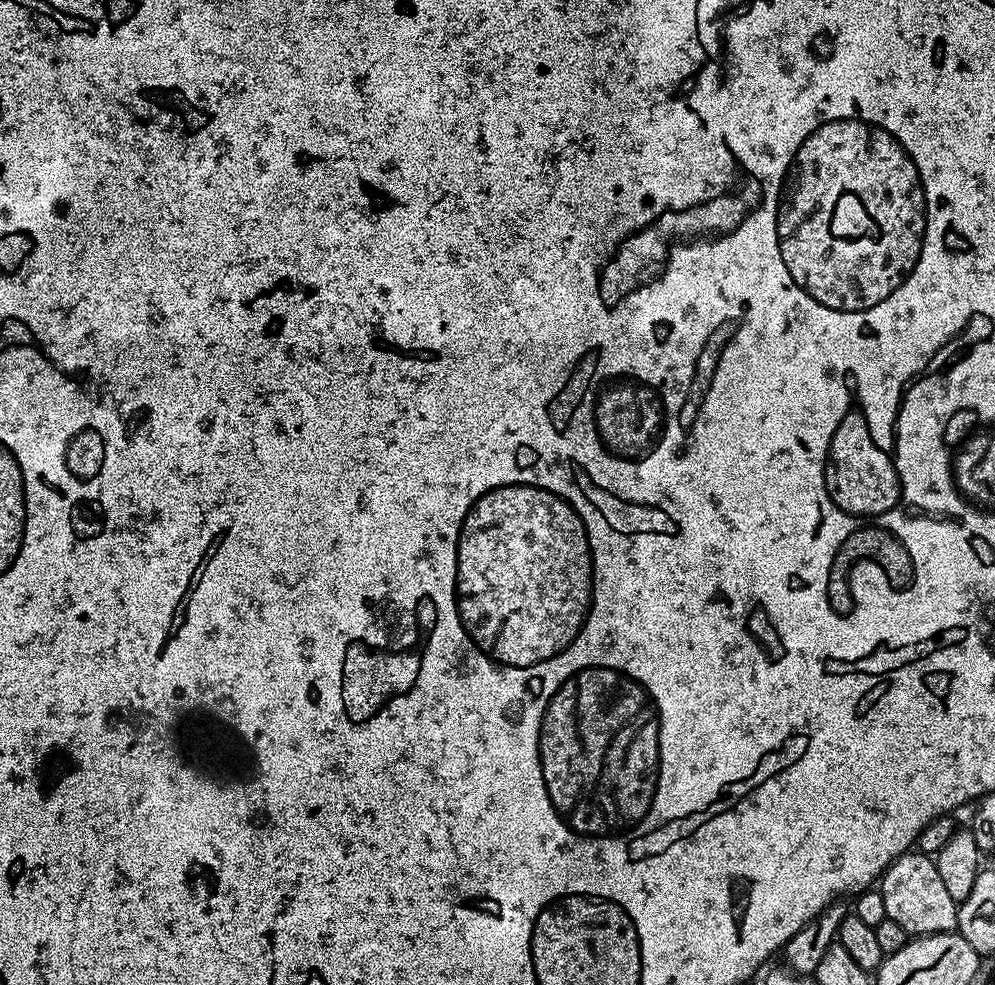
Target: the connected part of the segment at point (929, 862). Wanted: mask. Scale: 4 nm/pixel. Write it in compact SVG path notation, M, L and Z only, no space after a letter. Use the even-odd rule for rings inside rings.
M909 850L899 856L878 884L878 891L886 901L886 914L889 920L898 922L909 937L933 936L943 932L957 931L958 901L950 898L946 882L938 875L938 866L931 855L919 850Z

